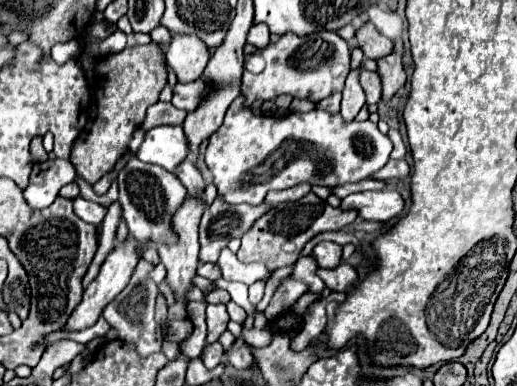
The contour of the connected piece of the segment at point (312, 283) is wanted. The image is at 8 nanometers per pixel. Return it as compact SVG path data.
M300 256L296 262L294 262L294 270L290 274L290 278L294 280L300 280L308 286L308 292L314 292L314 294L320 294L326 284L324 280L316 274L318 270L318 262L314 256Z

